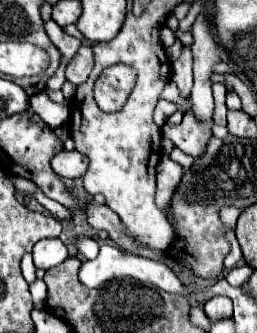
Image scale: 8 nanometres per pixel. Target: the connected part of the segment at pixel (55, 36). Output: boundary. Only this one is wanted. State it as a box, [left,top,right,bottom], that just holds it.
[45,20,81,60]

